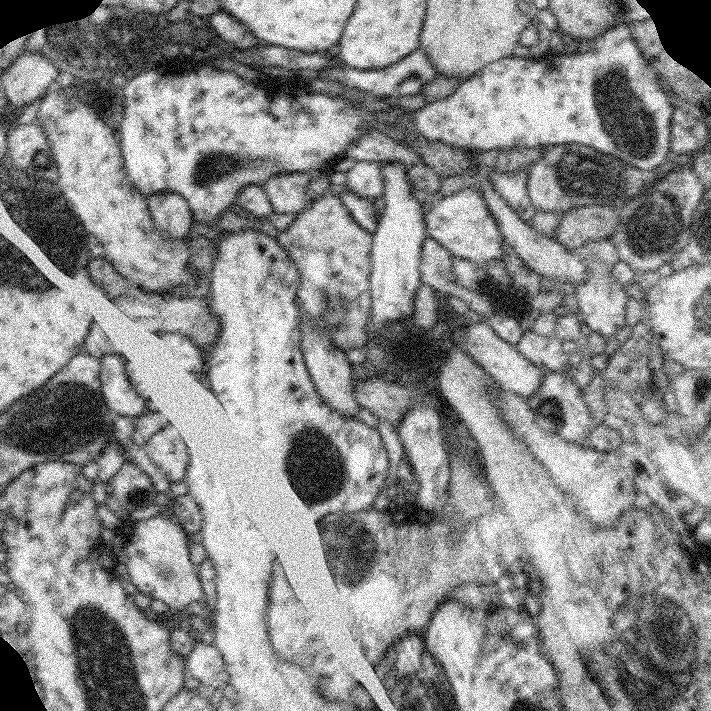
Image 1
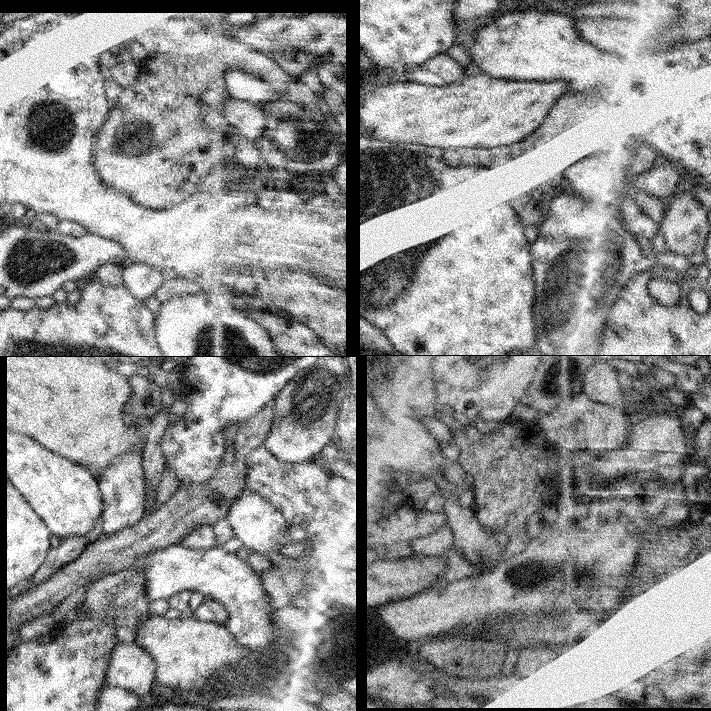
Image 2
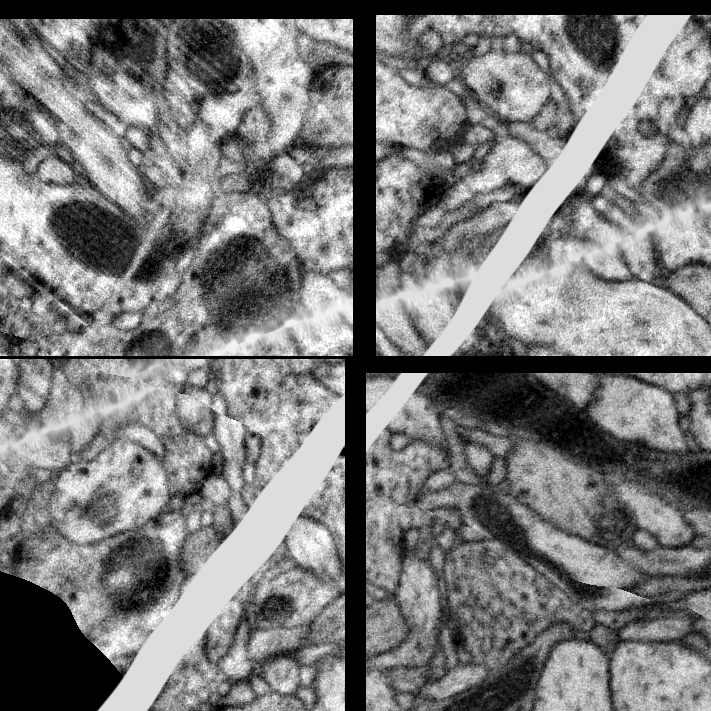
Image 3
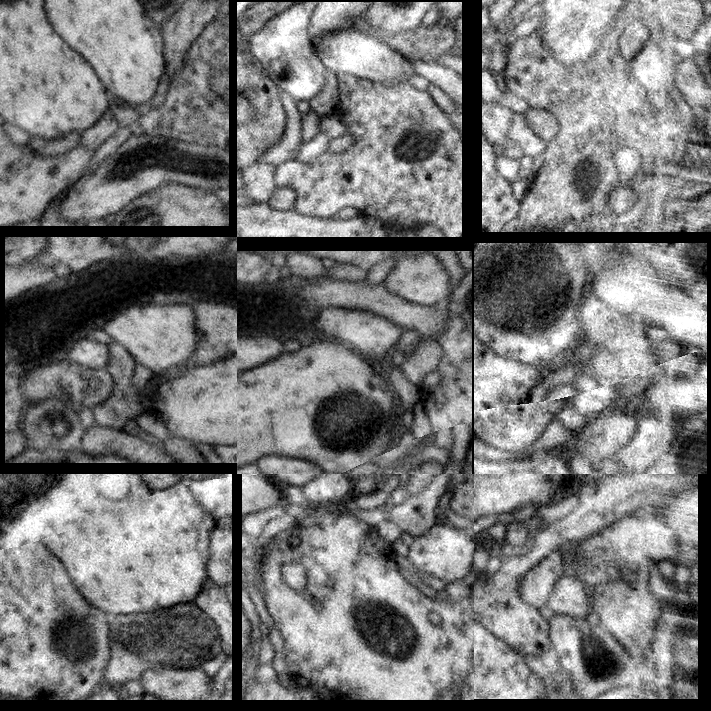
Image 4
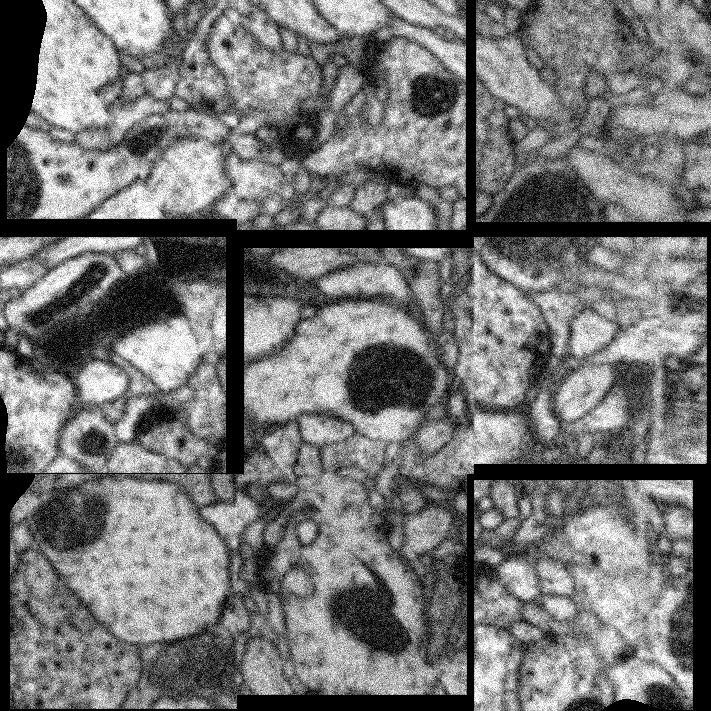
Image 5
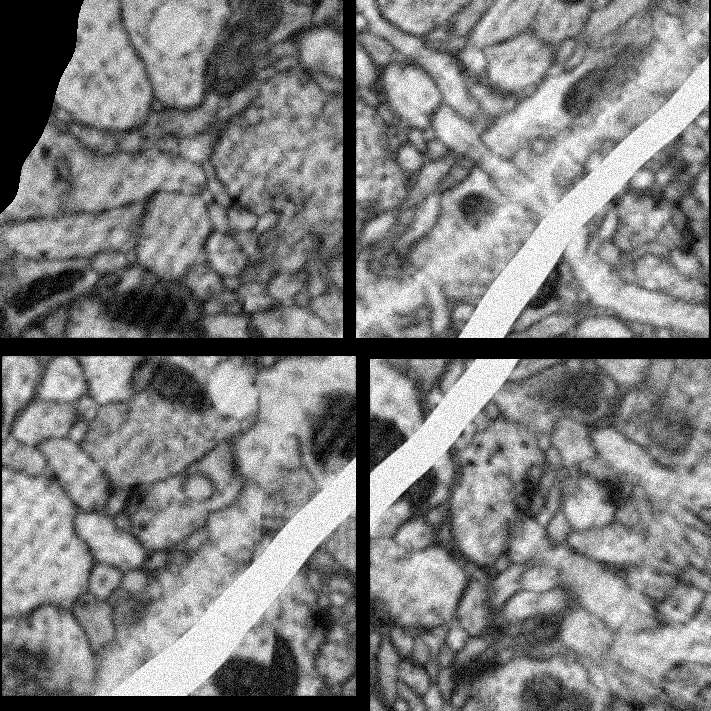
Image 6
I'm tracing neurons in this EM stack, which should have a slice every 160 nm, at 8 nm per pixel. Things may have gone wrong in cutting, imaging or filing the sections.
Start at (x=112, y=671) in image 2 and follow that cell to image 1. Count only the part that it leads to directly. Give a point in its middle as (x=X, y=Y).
(x=286, y=192)

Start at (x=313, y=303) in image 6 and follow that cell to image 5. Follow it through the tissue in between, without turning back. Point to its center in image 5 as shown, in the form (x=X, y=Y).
(x=344, y=223)

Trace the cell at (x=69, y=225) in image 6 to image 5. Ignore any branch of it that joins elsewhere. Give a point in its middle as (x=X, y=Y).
(x=141, y=208)

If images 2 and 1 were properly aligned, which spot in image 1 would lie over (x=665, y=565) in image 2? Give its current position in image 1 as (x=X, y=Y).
(x=632, y=577)

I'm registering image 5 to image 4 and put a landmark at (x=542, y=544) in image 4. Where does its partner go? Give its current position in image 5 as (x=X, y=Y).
(x=539, y=528)

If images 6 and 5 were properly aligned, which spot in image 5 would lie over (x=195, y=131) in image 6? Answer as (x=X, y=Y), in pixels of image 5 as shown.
(x=150, y=56)

